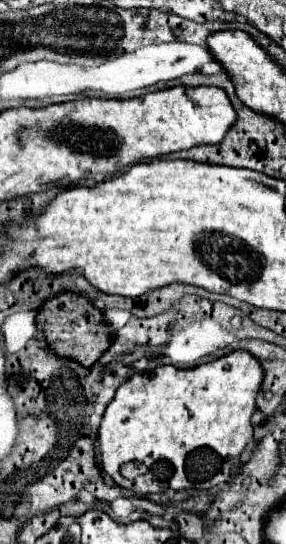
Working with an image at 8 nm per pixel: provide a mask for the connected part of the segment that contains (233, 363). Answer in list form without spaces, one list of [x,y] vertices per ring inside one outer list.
[[[233,350],[217,360],[211,360],[207,364],[189,368],[189,370],[179,370],[175,366],[159,366],[153,372],[145,372],[145,374],[135,374],[131,376],[127,382],[123,382],[119,386],[119,390],[115,392],[115,398],[109,402],[101,426],[99,426],[99,452],[101,452],[101,468],[107,476],[111,476],[111,480],[129,490],[129,492],[137,492],[137,494],[159,494],[163,490],[211,490],[215,486],[221,484],[223,480],[223,468],[227,464],[227,460],[237,458],[245,452],[247,444],[253,440],[253,414],[257,410],[257,394],[261,388],[261,378],[265,376],[265,372],[261,370],[261,362],[257,362],[257,358],[253,358],[253,354],[245,352],[245,350]]]

